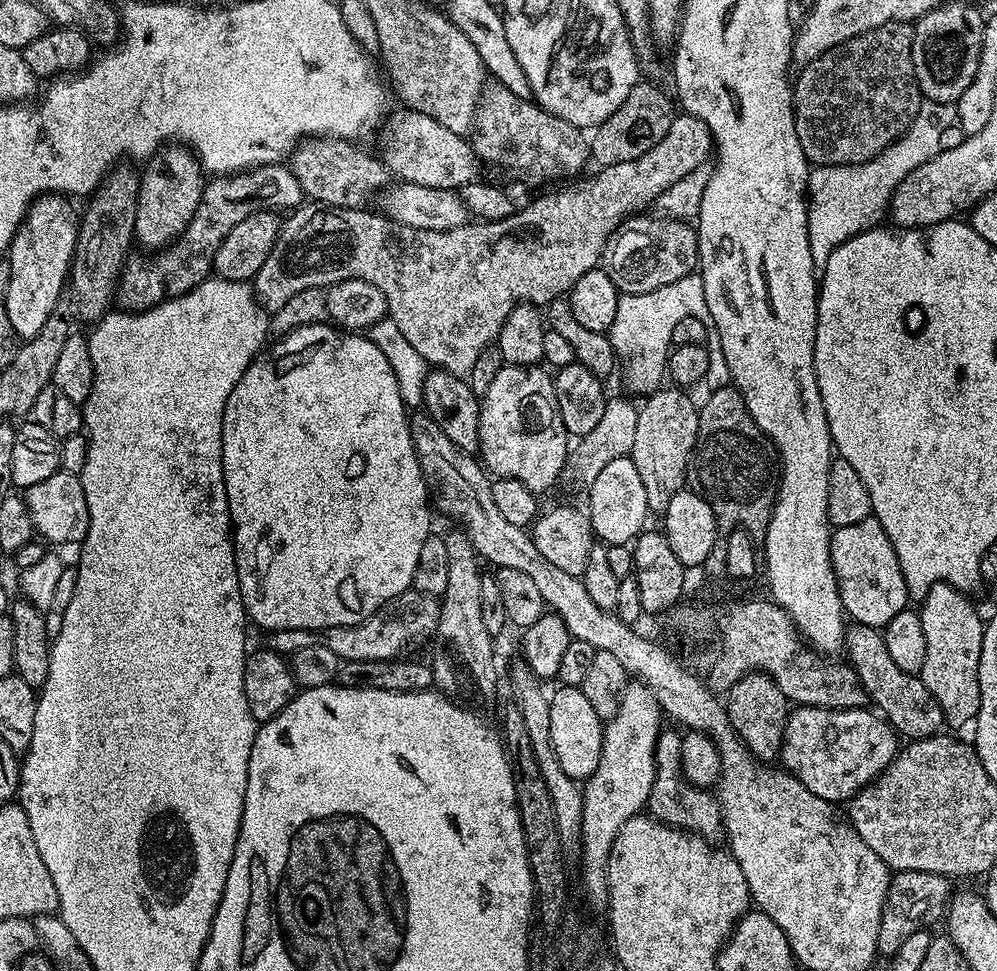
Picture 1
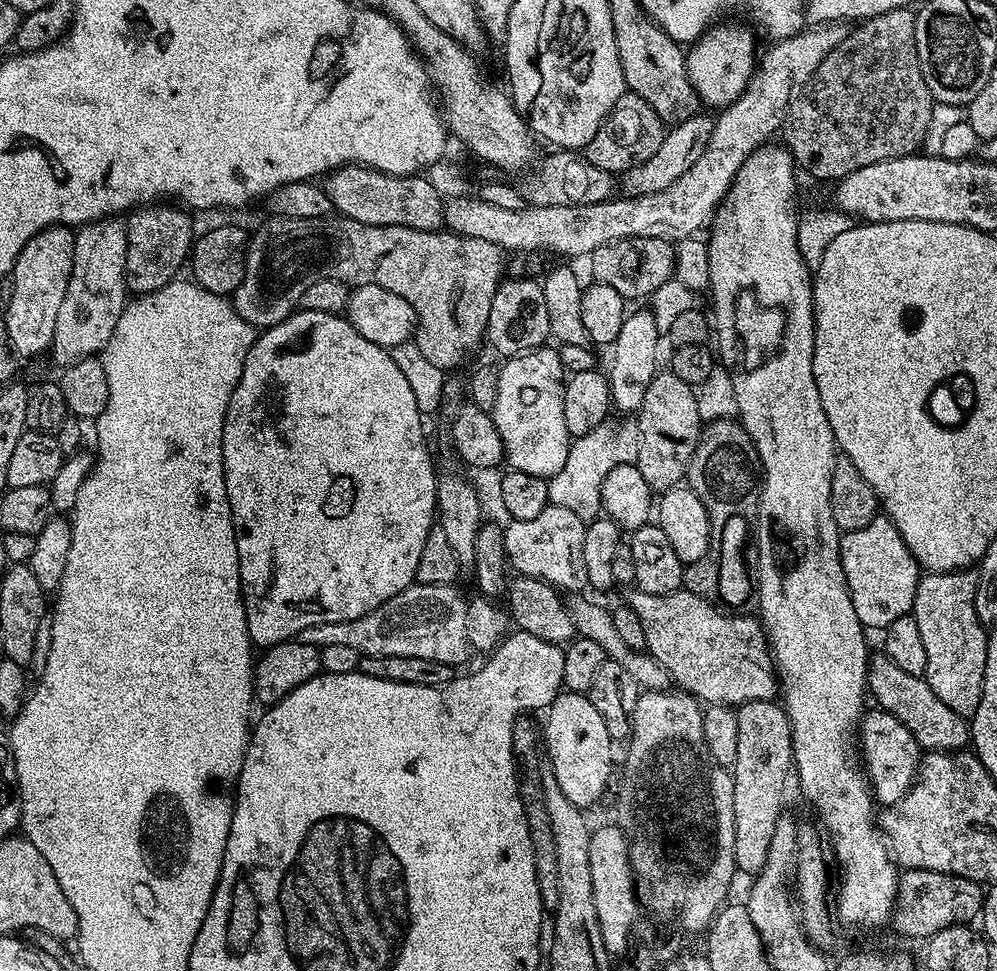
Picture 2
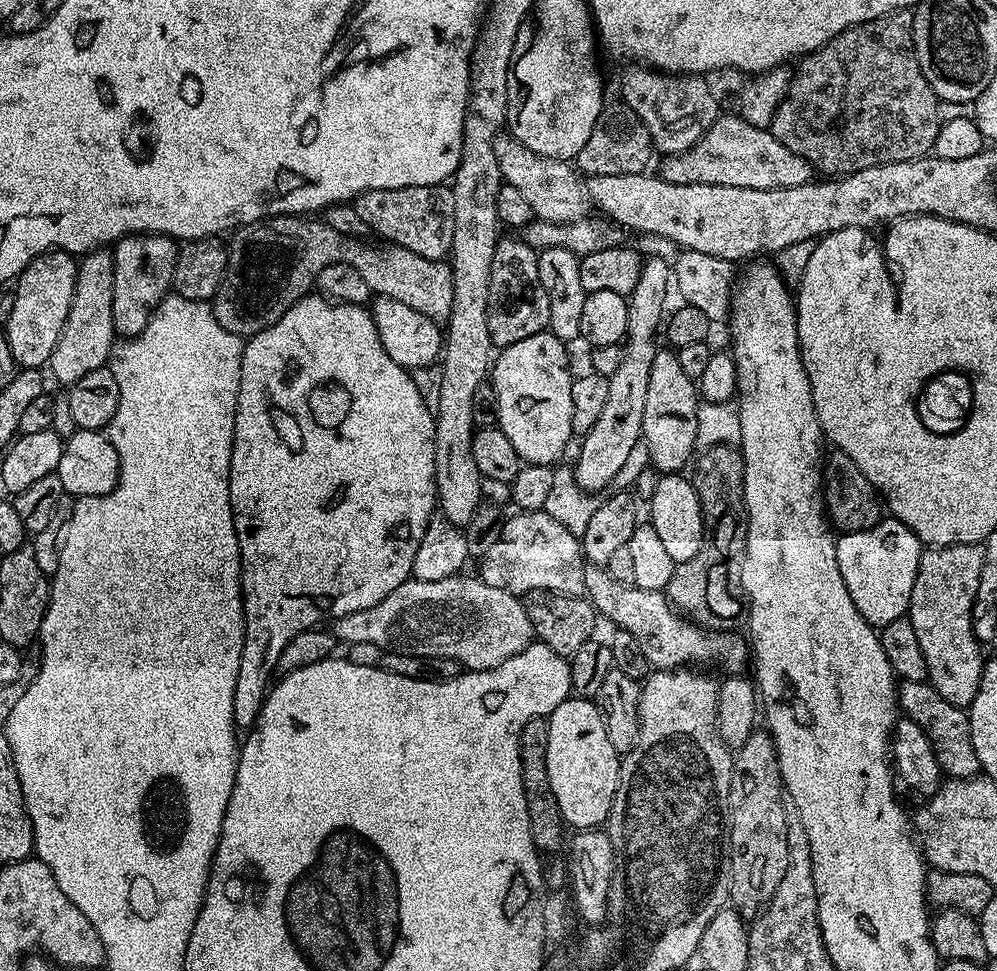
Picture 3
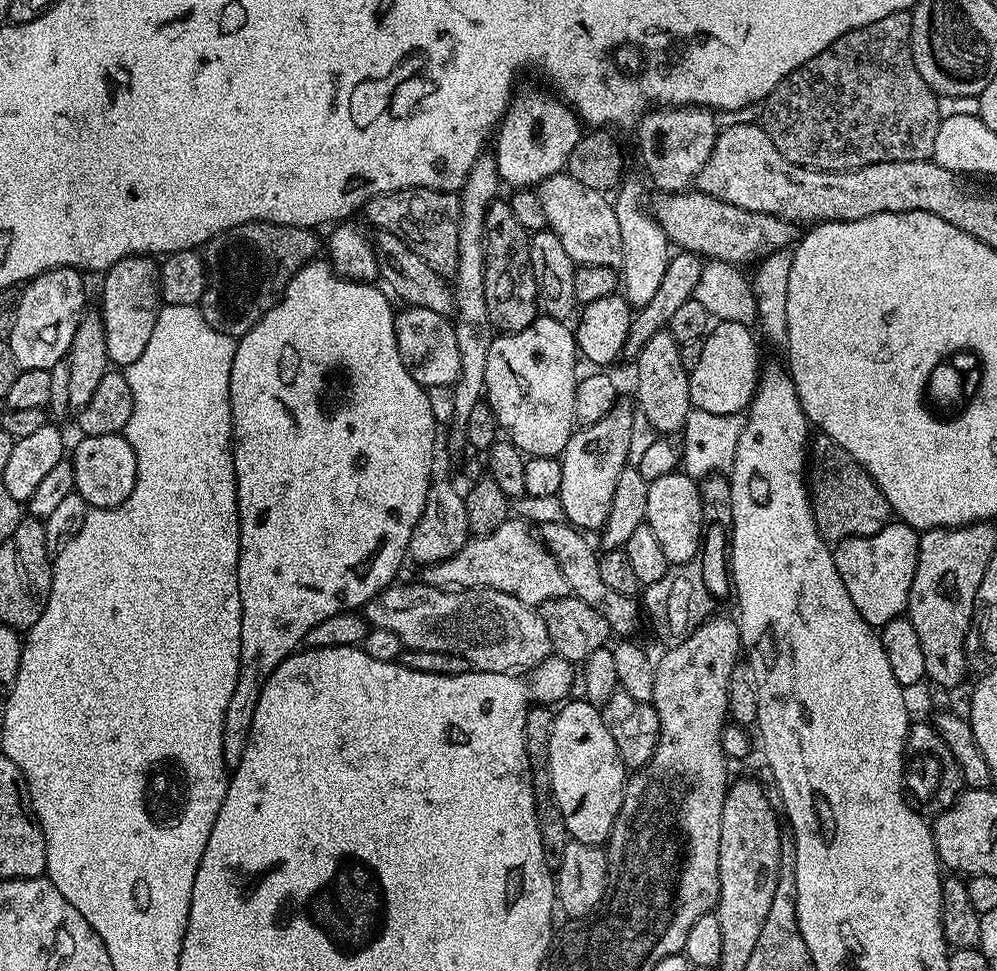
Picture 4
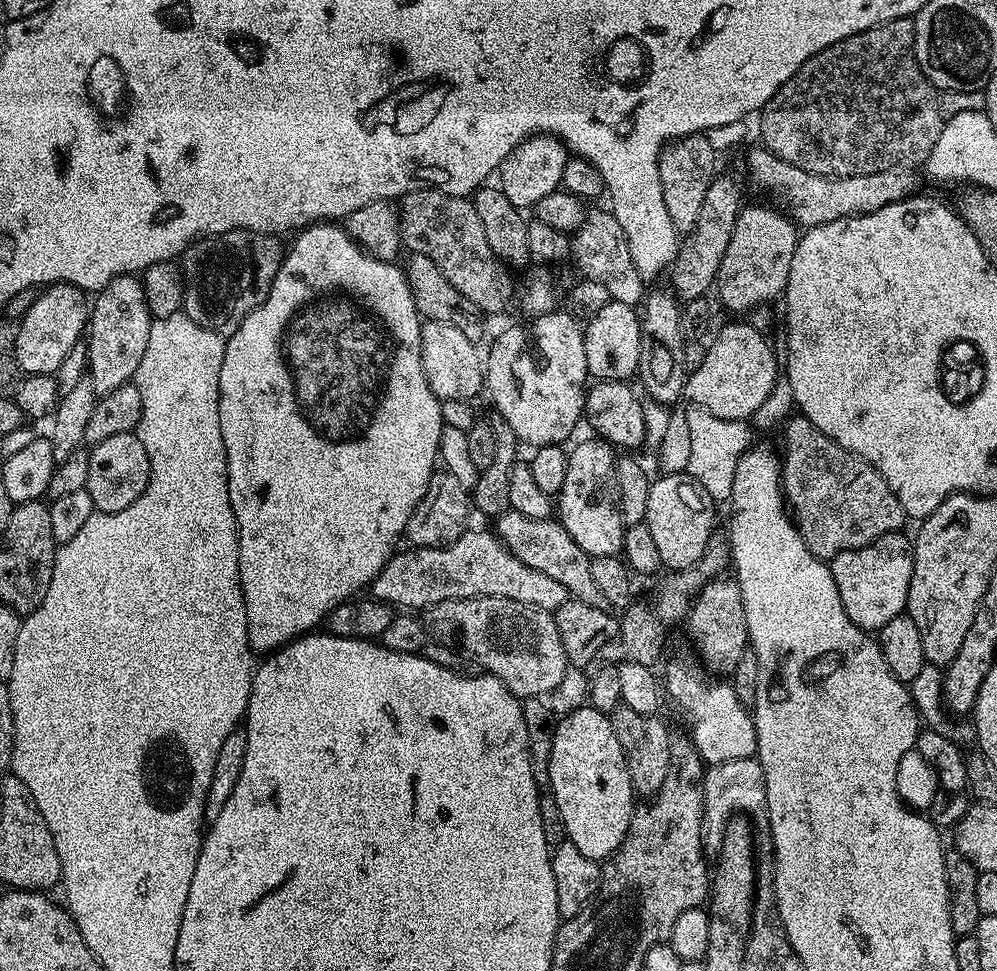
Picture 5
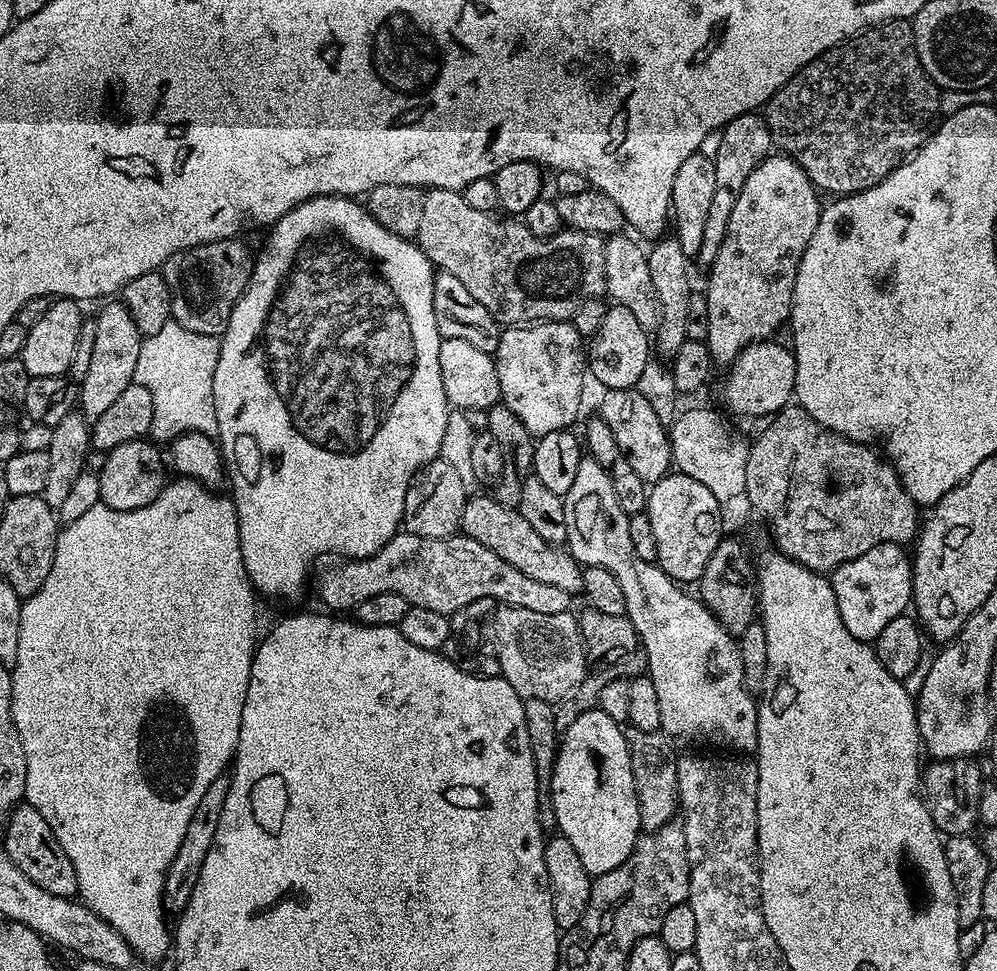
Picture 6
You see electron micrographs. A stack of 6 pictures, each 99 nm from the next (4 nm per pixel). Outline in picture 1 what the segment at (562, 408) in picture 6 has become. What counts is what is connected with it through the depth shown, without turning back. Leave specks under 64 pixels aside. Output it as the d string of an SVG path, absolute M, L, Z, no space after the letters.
M509 364L490 382L490 390L480 402L479 459L493 477L514 478L534 493L543 494L565 471L570 451L570 437L558 410L554 394L554 379L543 367L514 366Z

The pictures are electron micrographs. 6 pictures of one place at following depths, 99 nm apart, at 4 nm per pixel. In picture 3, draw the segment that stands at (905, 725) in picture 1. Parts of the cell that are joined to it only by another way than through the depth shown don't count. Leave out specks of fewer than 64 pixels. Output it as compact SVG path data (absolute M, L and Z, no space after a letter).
M906 680L898 688L898 708L907 719L918 722L930 738L940 763L941 773L954 780L969 780L972 776L981 775L980 759L972 745L972 731L967 711L942 698L938 690L923 680Z

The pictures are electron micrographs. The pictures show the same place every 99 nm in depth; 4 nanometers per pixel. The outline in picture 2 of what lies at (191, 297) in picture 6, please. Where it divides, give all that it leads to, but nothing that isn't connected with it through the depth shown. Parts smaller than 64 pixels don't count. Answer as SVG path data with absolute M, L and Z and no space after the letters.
M268 218L272 220L268 220L264 225L261 226L260 229L257 230L256 233L251 233L250 239L246 244L246 251L244 253L244 277L242 278L242 282L240 285L236 287L235 292L232 293L230 299L232 305L236 308L236 313L239 314L245 320L251 328L257 330L263 330L266 328L273 328L274 326L278 326L281 322L284 321L285 318L291 316L294 309L299 305L300 299L302 298L302 294L306 291L310 286L314 286L314 282L316 280L340 280L342 283L347 284L349 286L355 286L358 284L373 284L374 286L382 286L382 290L390 290L390 294L398 294L398 298L406 298L406 302L410 302L410 306L414 310L414 314L416 315L416 331L414 333L414 342L418 346L418 350L422 350L422 355L428 359L430 362L434 362L434 366L438 366L439 368L443 368L445 370L451 370L451 368L456 368L460 363L464 360L464 355L467 352L472 352L475 350L479 344L483 345L486 340L486 333L488 331L488 319L490 318L490 302L494 298L494 294L498 290L498 286L500 285L500 281L505 279L506 272L504 272L504 259L506 259L505 253L498 246L491 244L490 242L482 242L482 238L470 238L469 236L457 236L454 232L449 232L447 230L437 230L434 232L423 232L422 230L414 230L413 228L407 228L406 226L366 226L362 222L354 222L353 220L345 220L343 218L325 218L323 220L293 220L291 218Z

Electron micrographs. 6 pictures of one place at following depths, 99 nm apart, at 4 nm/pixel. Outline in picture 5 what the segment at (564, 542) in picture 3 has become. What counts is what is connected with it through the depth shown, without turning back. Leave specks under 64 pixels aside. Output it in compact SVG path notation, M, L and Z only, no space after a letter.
M469 530L444 548L408 546L405 549L405 552L393 552L370 585L371 595L375 599L400 610L431 609L453 600L497 596L541 608L543 612L555 613L570 598L566 586L554 582L554 578L546 578L546 574L526 566L526 562L518 562L518 558L514 558L514 554L510 554L506 545L491 531Z

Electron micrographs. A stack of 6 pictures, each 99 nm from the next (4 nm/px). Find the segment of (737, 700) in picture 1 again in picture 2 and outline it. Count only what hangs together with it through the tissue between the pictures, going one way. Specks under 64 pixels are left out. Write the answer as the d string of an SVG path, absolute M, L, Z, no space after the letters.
M751 700L735 709L738 718L738 758L730 769L734 786L734 850L741 873L758 874L770 854L770 842L780 821L784 787L793 771L792 727L776 700Z

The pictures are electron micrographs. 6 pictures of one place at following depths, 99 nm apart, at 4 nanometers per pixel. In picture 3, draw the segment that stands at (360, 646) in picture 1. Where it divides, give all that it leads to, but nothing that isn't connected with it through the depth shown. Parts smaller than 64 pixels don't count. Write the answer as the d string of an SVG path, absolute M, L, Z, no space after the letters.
M461 574L442 578L438 582L422 582L409 578L398 586L391 594L386 594L378 606L370 606L370 610L358 610L354 614L335 617L331 621L330 631L337 641L345 645L358 642L371 642L384 652L401 652L411 656L425 658L454 658L461 669L481 672L494 666L502 666L506 658L526 650L534 642L532 623L524 609L523 599L506 590L498 590L498 586L486 586L479 575Z

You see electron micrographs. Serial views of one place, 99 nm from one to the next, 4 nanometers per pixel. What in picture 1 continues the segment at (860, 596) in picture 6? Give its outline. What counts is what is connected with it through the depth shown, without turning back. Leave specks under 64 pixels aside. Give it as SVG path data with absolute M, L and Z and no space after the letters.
M871 515L862 522L854 522L854 526L835 529L831 537L832 569L847 619L883 630L894 614L909 607L910 597L906 590L906 578L902 578L898 554L894 554L894 546L890 538L886 538L882 522Z

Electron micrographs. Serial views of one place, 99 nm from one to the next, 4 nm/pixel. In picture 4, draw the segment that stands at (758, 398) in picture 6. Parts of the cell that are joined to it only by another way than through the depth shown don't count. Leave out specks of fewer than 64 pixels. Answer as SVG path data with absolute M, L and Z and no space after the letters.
M738 321L715 323L702 342L702 355L698 365L689 373L690 400L693 409L710 414L732 415L743 413L756 392L762 363L758 356L755 333L749 325Z

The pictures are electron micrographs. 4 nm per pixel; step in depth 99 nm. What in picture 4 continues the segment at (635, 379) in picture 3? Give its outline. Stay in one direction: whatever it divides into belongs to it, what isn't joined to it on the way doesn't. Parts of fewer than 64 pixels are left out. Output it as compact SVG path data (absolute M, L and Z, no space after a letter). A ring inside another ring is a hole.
M628 178L619 185L614 196L614 207L618 226L622 230L622 262L619 267L622 273L622 295L633 309L639 310L645 308L650 298L654 298L654 293L662 283L670 259L670 241L652 215L649 197L644 197L644 188L638 181ZM621 399L606 418L577 427L570 442L566 442L563 452L558 457L562 466L559 499L564 517L572 527L588 534L604 527L606 514L610 514L610 502L614 499L614 486L618 482L618 474L622 474L622 470L629 463L634 404L631 399L628 400Z

